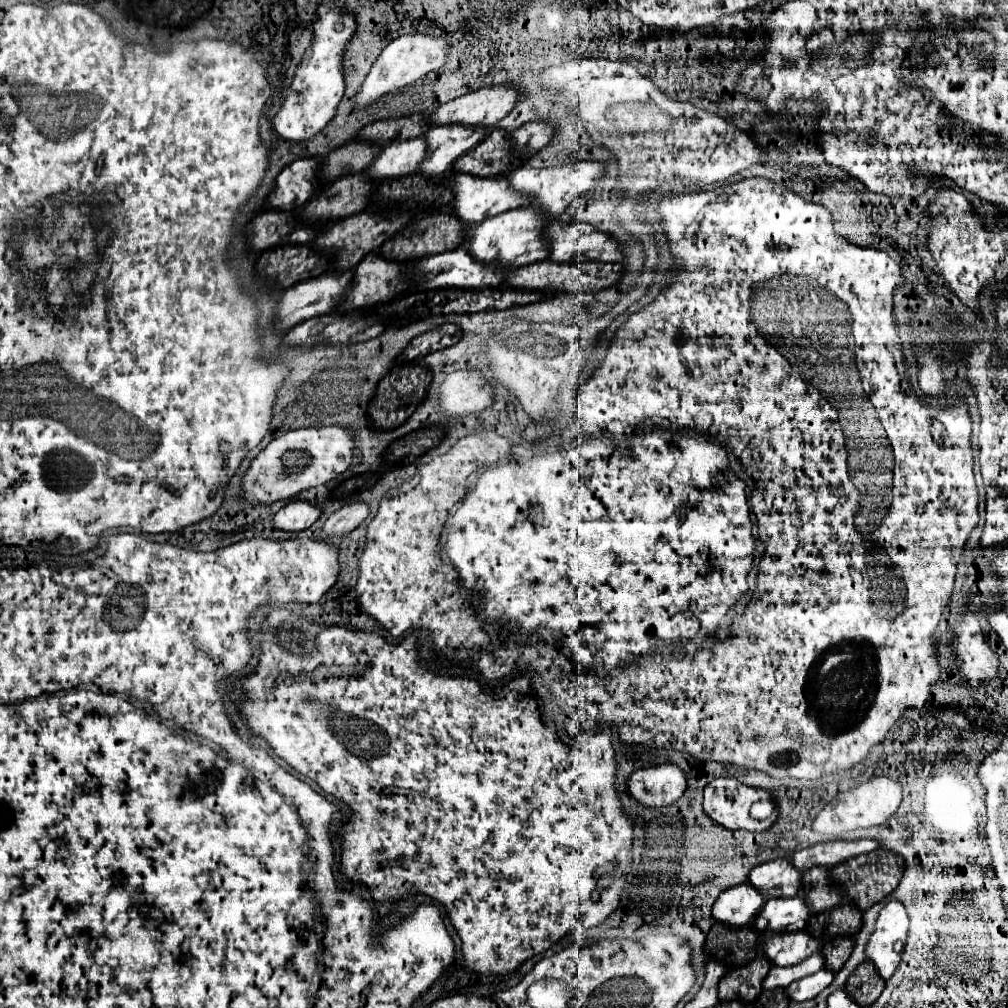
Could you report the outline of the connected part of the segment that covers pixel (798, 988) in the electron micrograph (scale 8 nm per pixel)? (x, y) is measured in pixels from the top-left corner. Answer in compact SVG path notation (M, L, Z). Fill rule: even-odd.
M821 969L815 975L803 977L797 983L791 983L787 987L787 995L791 1001L809 1001L817 997L833 979L833 973L829 969Z

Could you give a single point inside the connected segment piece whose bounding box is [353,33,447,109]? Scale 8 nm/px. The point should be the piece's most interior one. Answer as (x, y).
(403, 61)

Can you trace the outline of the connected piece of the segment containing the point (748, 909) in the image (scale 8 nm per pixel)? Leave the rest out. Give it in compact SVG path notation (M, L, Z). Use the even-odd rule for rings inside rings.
M747 883L729 887L713 903L713 921L725 923L729 927L743 927L755 919L763 903L765 899Z

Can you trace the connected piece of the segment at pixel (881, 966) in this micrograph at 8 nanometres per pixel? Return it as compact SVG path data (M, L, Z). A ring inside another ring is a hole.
M889 901L879 917L877 929L871 933L865 955L871 959L883 979L889 979L901 961L901 949L907 939L909 919L899 901Z

